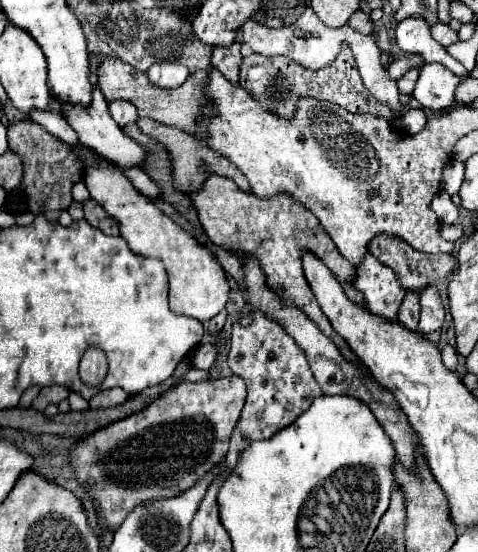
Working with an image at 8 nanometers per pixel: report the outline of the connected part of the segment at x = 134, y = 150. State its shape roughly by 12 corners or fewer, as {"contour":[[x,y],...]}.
{"contour":[[94,87],[90,107],[62,107],[82,145],[120,167],[140,167],[144,147],[110,119]]}

